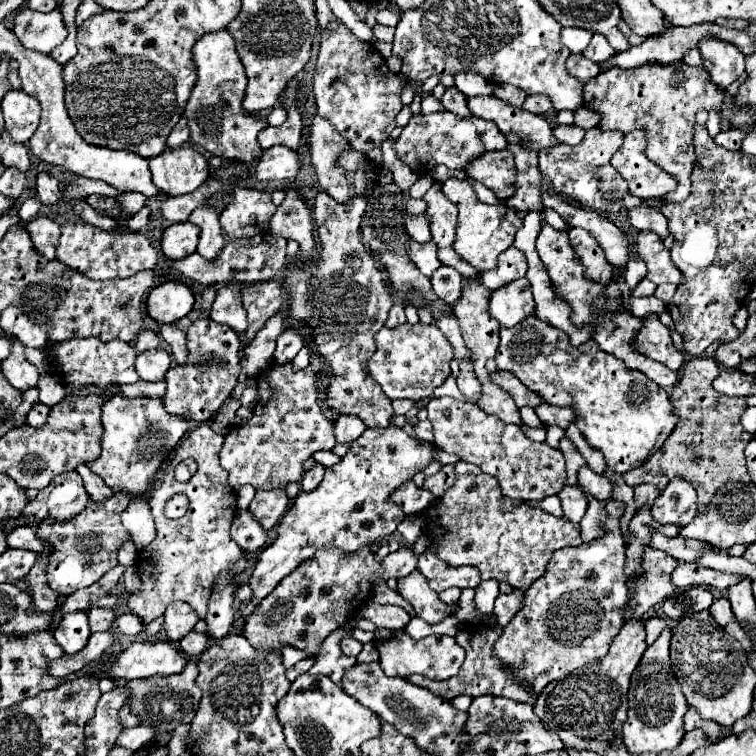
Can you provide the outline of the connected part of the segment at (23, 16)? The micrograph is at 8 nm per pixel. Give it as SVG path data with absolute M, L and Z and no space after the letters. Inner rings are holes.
M60 8L46 14L34 10L20 10L14 16L12 30L22 42L22 46L42 54L50 54L54 46L62 44L62 40L68 36Z

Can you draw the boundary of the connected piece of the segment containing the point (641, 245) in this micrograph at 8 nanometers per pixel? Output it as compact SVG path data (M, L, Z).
M638 232L636 250L648 266L646 278L650 282L654 284L664 284L664 282L680 284L682 282L682 272L670 260L670 252L664 248L662 238L658 238L656 232Z

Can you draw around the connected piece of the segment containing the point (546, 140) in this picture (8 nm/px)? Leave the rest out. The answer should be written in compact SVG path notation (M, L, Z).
M496 96L468 98L468 106L474 116L496 122L506 140L512 144L520 144L530 150L542 150L558 144L558 140L554 140L552 126L542 116L514 108Z

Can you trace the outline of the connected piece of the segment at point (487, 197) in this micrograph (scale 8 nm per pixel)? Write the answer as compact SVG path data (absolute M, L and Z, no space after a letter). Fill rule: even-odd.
M468 178L468 182L472 184L472 188L476 190L476 194L478 194L478 198L480 198L482 202L486 202L486 204L502 204L502 202L494 196L494 192L488 190L482 182L476 182L476 180L472 180L472 178Z

